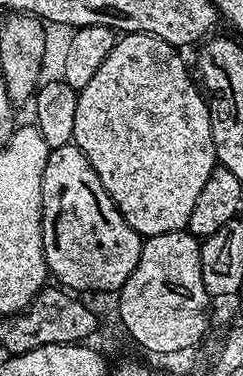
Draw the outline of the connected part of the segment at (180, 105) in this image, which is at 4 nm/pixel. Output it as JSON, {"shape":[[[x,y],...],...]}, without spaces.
{"shape":[[[125,33],[118,38],[116,45],[107,53],[103,65],[95,72],[95,77],[87,81],[85,88],[77,92],[77,104],[75,105],[75,129],[73,130],[73,142],[77,148],[91,161],[103,189],[111,197],[111,201],[119,209],[119,213],[135,229],[138,235],[148,237],[159,233],[171,233],[172,231],[183,231],[189,226],[191,209],[195,209],[195,201],[199,201],[199,193],[203,190],[203,184],[207,177],[211,177],[211,169],[218,166],[215,145],[213,144],[213,117],[211,108],[203,94],[202,88],[189,76],[185,63],[181,60],[182,52],[172,47],[167,41],[163,41],[154,35],[142,35],[140,33]]]}

